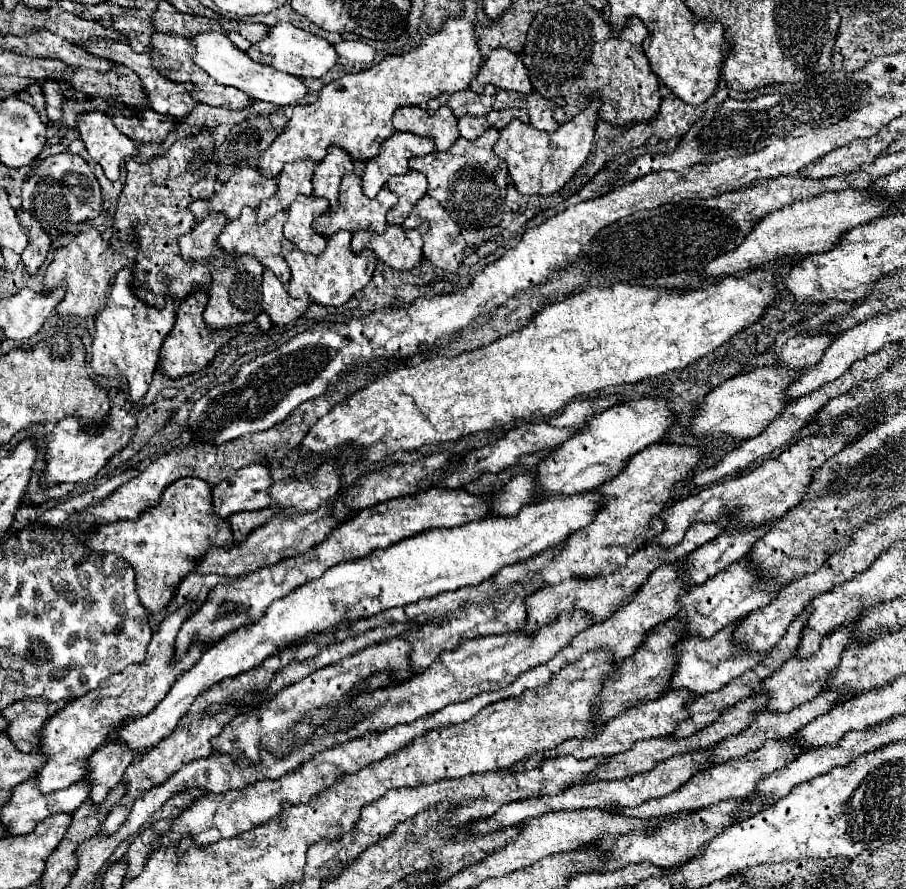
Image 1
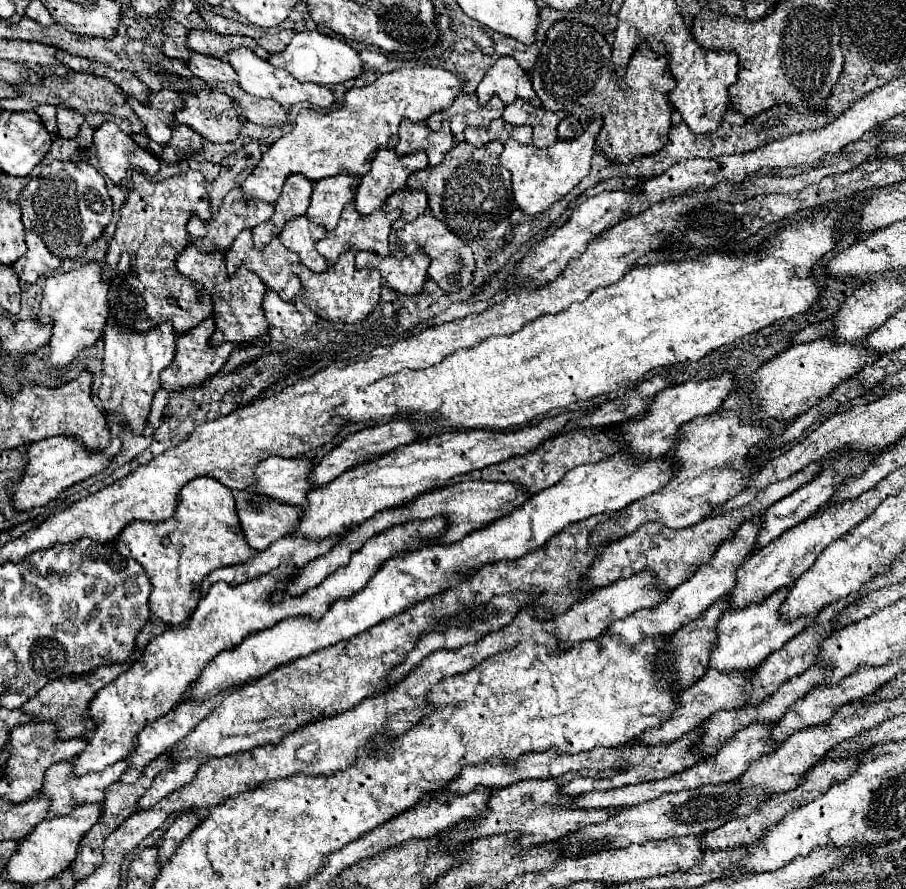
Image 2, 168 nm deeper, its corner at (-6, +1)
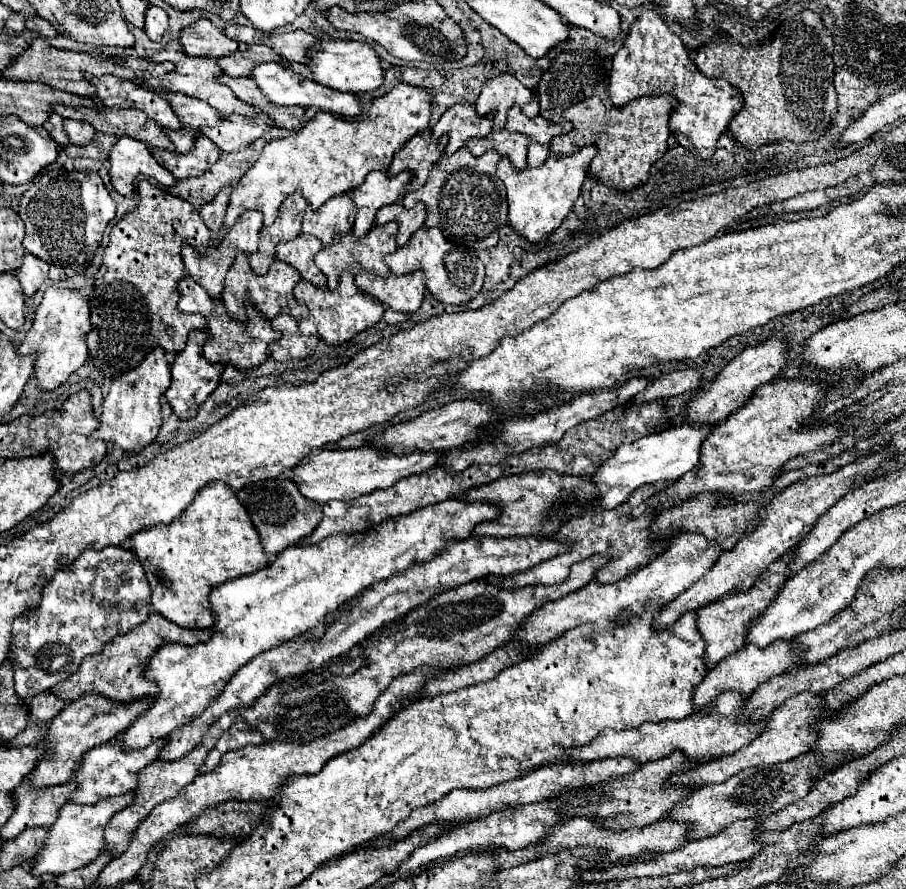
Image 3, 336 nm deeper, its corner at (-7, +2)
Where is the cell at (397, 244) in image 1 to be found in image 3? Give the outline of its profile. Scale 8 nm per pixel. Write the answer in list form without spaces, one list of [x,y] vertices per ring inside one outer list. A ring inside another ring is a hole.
[[[360,272],[354,280],[360,290],[404,314],[416,312],[426,292],[422,272],[410,272],[406,276],[388,274],[386,278],[374,272]]]

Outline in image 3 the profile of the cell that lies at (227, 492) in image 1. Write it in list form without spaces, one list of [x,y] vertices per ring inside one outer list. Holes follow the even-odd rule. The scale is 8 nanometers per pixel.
[[[356,448],[356,450],[320,450],[318,454],[306,456],[304,462],[296,464],[290,480],[298,486],[300,494],[308,500],[326,504],[330,500],[354,500],[362,494],[374,492],[378,488],[390,488],[400,478],[420,474],[432,468],[440,452],[414,452],[408,456],[380,456],[374,448]]]

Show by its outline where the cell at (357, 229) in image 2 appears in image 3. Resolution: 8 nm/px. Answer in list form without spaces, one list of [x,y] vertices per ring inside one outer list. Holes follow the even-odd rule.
[[[394,222],[384,224],[384,226],[374,226],[364,238],[356,238],[352,232],[346,232],[342,236],[338,236],[338,240],[334,240],[334,244],[324,246],[318,252],[314,262],[326,274],[330,288],[336,288],[340,272],[358,274],[358,272],[364,272],[364,270],[374,270],[374,272],[380,272],[380,276],[386,276],[390,270],[384,264],[384,256],[398,248],[396,246],[396,232],[398,232],[398,224],[394,224]]]

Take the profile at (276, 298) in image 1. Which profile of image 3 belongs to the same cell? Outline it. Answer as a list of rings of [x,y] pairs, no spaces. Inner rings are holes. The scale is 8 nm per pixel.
[[[282,314],[282,316],[276,316],[274,320],[270,320],[270,324],[274,330],[282,332],[282,338],[278,342],[270,344],[270,356],[272,358],[282,362],[288,358],[304,358],[304,356],[314,352],[318,336],[300,334],[298,320]]]

